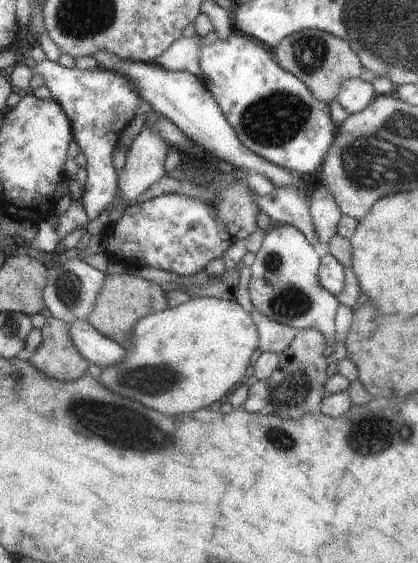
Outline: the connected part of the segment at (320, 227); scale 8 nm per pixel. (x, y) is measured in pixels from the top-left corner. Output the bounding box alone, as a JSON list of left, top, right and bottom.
[307,187,342,244]

